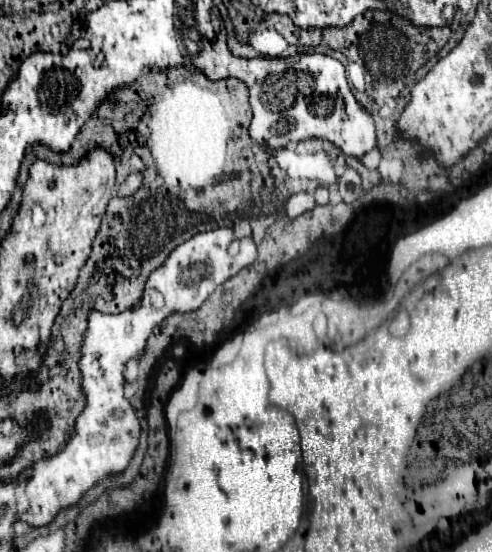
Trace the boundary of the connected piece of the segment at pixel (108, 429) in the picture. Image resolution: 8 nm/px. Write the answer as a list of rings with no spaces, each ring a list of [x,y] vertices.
[[[215,229],[191,237],[169,255],[163,267],[149,275],[137,311],[125,311],[121,315],[103,315],[99,311],[89,313],[89,329],[85,335],[89,359],[83,359],[81,365],[87,405],[79,415],[75,433],[67,441],[65,449],[51,459],[39,461],[33,475],[33,487],[37,485],[39,489],[39,507],[53,507],[49,523],[57,517],[59,511],[75,507],[79,499],[99,481],[115,477],[129,467],[139,445],[141,425],[135,409],[123,395],[125,365],[129,359],[139,359],[143,355],[149,335],[163,319],[173,313],[197,311],[215,291],[215,279],[217,285],[221,285],[223,281],[237,275],[243,267],[255,263],[255,241],[243,239],[239,241],[239,249],[233,249],[233,239],[235,237],[231,229]]]

